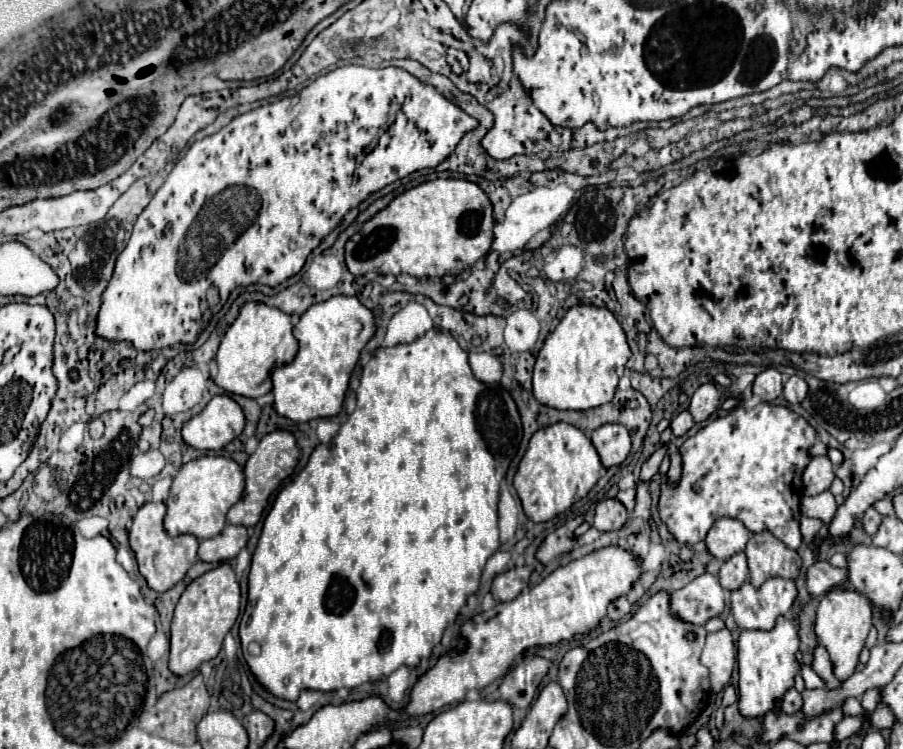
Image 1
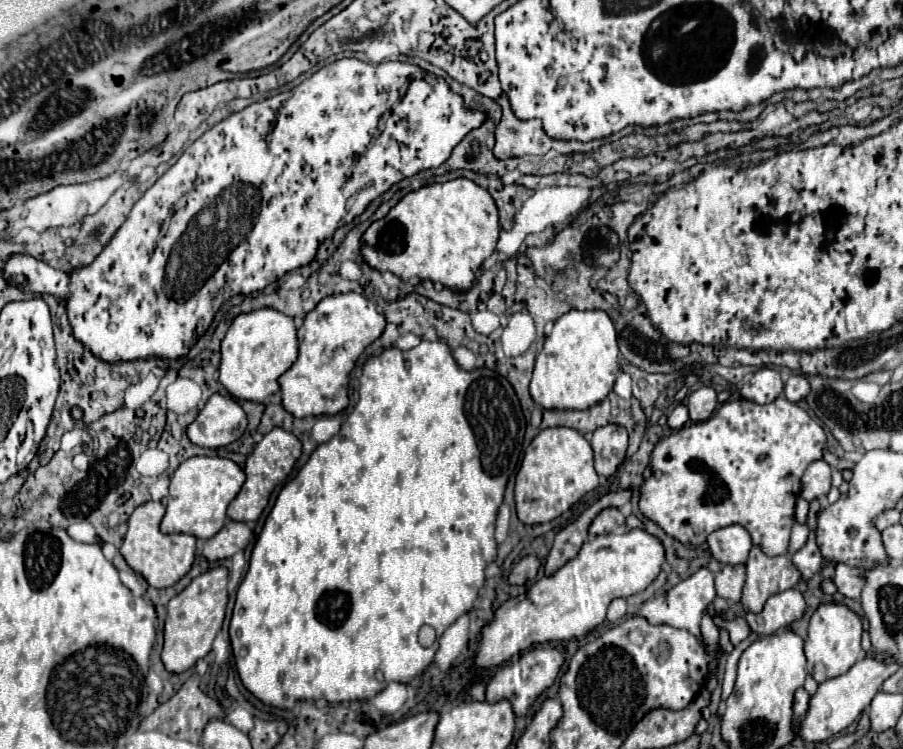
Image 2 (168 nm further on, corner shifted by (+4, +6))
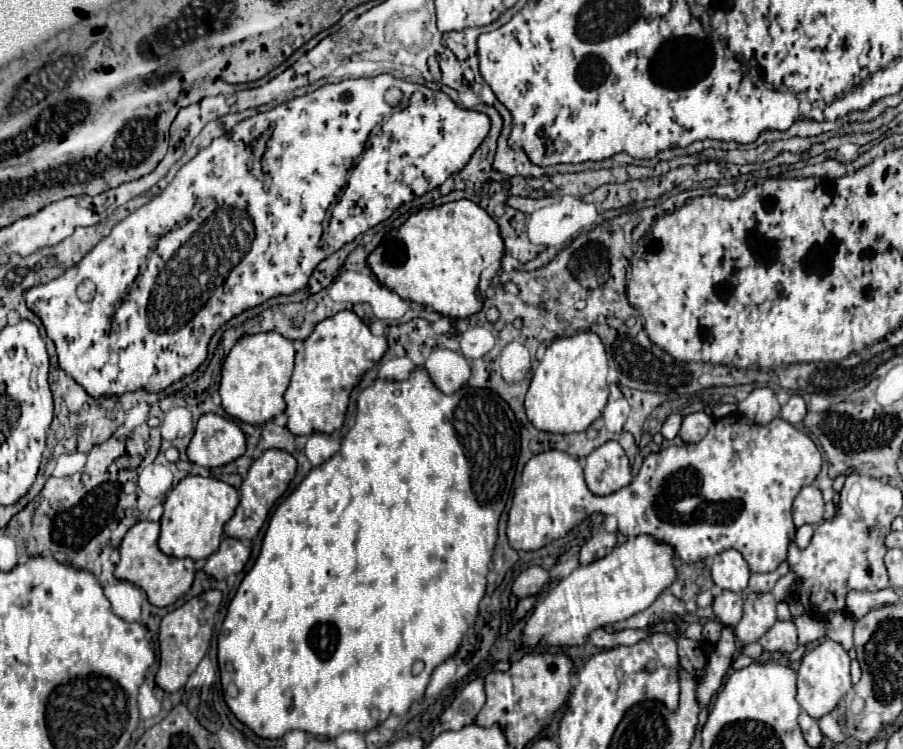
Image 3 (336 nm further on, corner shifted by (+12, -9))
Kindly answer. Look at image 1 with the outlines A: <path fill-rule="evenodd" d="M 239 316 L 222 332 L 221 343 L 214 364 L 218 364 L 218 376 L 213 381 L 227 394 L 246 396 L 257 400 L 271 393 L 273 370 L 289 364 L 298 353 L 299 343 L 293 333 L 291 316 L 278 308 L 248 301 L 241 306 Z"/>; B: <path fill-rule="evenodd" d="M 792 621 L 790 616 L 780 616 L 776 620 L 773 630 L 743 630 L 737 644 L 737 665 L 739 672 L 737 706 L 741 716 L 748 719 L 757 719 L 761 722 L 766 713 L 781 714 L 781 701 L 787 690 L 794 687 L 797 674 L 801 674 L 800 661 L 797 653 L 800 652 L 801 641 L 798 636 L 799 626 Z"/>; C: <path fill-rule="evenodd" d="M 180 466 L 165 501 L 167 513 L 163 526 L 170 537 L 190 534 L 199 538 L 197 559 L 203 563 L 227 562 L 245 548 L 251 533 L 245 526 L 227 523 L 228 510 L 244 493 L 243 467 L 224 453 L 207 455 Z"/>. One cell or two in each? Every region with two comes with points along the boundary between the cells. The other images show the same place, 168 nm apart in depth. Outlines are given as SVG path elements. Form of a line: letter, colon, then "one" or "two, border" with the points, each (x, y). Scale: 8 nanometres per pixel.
A: one
B: one
C: two, border (227, 523), (217, 534), (199, 541)

